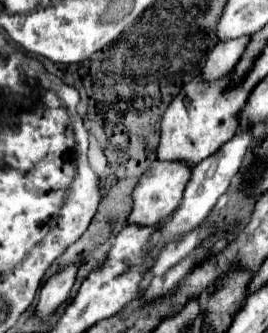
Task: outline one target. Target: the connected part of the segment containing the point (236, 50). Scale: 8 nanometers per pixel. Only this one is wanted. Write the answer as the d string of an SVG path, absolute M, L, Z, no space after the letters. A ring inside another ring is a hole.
M239 36L239 38L219 42L207 58L207 64L203 68L203 76L205 78L219 78L227 70L231 70L235 66L235 62L241 58L249 40L251 40L251 36Z

